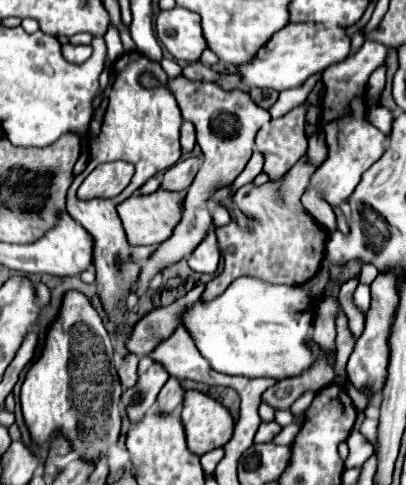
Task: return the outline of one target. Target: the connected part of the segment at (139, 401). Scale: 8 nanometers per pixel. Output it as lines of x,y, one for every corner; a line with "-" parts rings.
148,356
140,358
138,376
136,390
126,390
122,400
122,408
128,412
130,422
138,422
154,406
160,388
170,378
168,372
164,372
164,368
154,360
148,360

